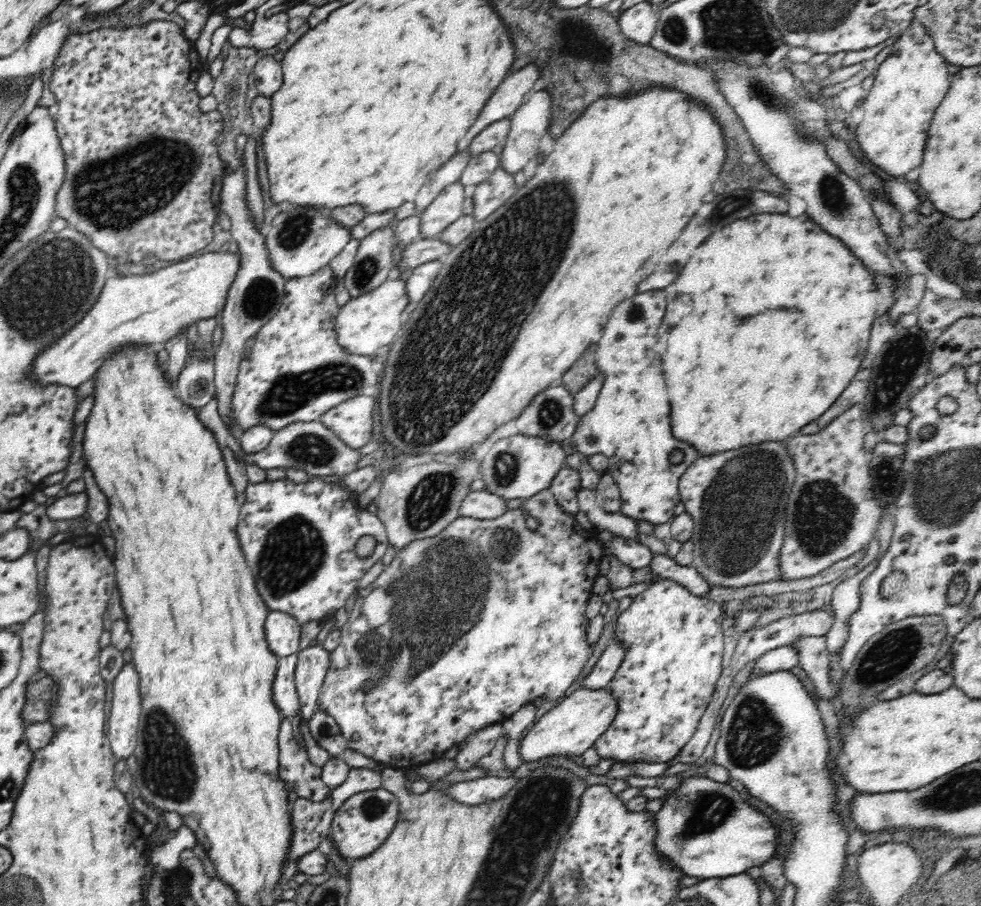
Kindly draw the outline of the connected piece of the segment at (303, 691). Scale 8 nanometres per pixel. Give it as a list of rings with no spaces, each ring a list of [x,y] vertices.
[[[318,645],[297,652],[293,675],[301,721],[308,722],[315,714],[318,693],[330,666],[330,656],[330,652]]]

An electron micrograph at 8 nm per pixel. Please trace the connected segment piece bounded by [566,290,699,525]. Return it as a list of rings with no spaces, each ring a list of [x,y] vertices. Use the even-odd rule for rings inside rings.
[[[648,290],[636,294],[628,300],[622,300],[608,322],[604,325],[602,338],[598,340],[594,352],[594,364],[598,375],[602,374],[602,384],[595,398],[594,406],[577,420],[574,432],[567,440],[572,455],[588,456],[604,455],[608,458],[605,473],[613,476],[619,488],[620,513],[630,519],[646,520],[652,525],[668,522],[679,502],[679,478],[683,472],[699,457],[699,454],[688,444],[676,440],[670,428],[670,405],[666,398],[665,379],[661,366],[661,358],[657,355],[658,322],[666,310],[666,292],[664,290]],[[672,452],[682,452],[682,460],[672,463]]]

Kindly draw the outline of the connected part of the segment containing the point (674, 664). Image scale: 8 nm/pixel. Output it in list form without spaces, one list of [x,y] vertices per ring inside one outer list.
[[[660,580],[633,598],[630,606],[617,617],[614,628],[613,641],[625,649],[614,678],[605,686],[618,712],[604,734],[592,744],[601,760],[663,764],[679,756],[680,750],[695,734],[723,671],[722,626],[721,604],[688,592],[674,580]]]

